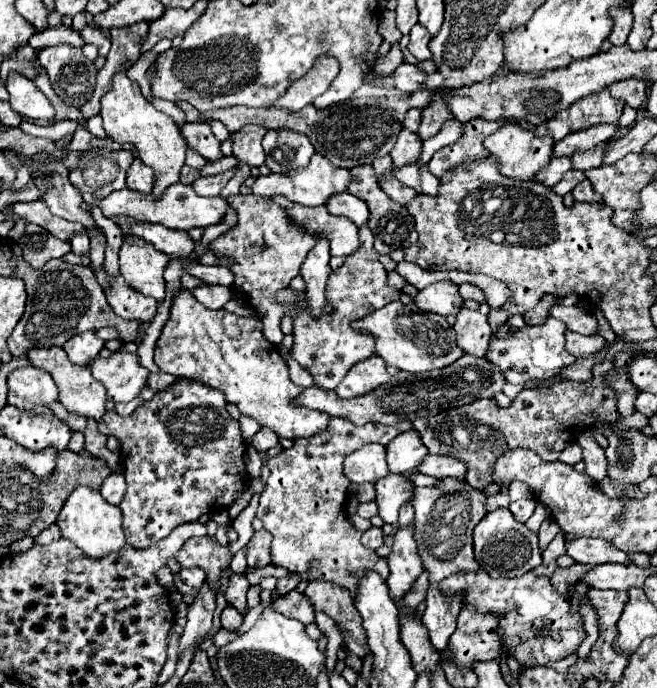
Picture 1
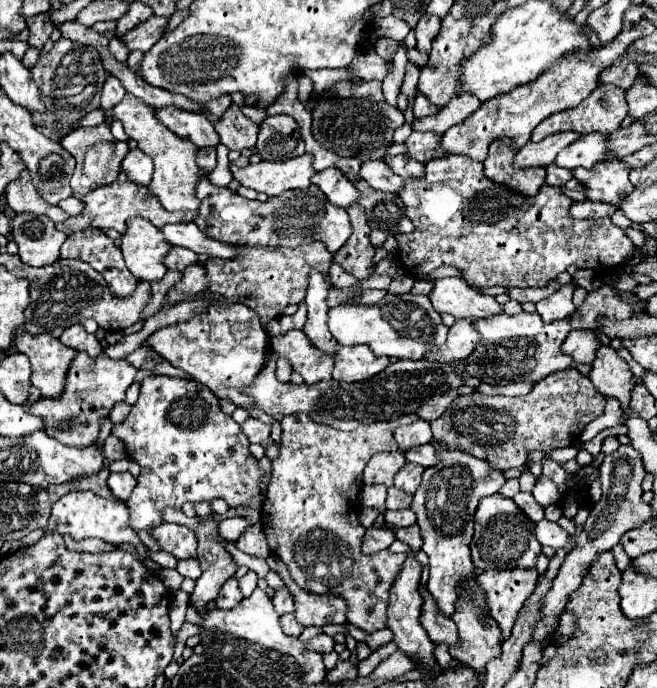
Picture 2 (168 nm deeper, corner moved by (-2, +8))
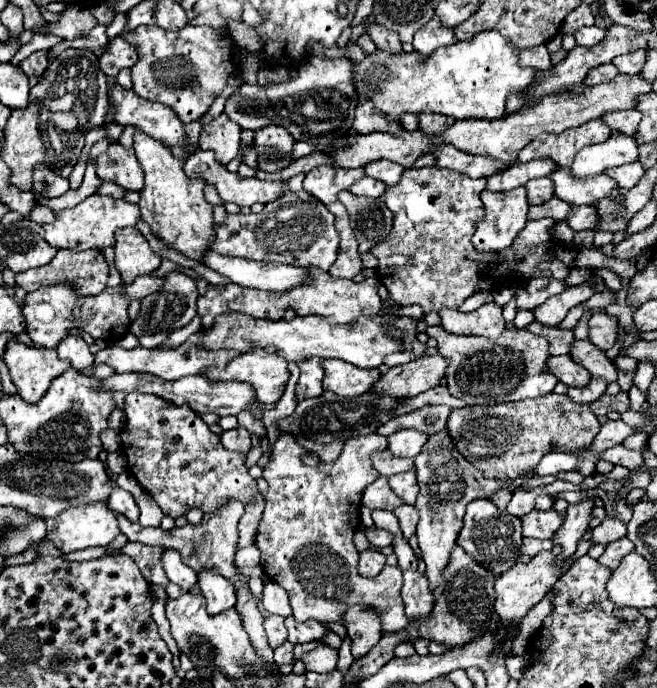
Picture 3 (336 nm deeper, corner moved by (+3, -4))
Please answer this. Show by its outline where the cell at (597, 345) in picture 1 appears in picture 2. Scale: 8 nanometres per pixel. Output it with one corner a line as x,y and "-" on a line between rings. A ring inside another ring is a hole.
572,330
562,344
562,352
570,354
574,362
592,364
598,346
600,346
600,340
594,330

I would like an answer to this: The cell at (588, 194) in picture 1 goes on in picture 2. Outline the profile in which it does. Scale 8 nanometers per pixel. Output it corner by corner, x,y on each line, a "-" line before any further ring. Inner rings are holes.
572,178
570,182
566,182
566,184
562,186
562,192
566,192
566,196
570,196
572,200
586,200
584,184
580,184
576,178

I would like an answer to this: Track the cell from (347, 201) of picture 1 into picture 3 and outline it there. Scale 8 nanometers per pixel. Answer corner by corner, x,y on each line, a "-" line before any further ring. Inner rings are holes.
315,166
303,180
303,188
313,194
323,204
331,204
337,200
341,190
347,190
347,184
353,184
363,174
363,168
357,170
343,170
333,166

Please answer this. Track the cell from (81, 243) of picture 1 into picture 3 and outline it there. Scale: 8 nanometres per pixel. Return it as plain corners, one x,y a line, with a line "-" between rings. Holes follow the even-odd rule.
89,196
85,202
69,208
55,212
55,220
49,224
43,224
45,228
45,240
53,248
67,248
73,252
81,252
87,248
107,248
113,246
115,238
113,232
117,228
129,228
135,226
137,220
141,220
141,212
137,204
129,204
125,200
115,200
111,196

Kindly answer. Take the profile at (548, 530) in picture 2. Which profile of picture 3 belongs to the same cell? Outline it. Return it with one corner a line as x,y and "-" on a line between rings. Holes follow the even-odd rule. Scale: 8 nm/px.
523,538
521,544
521,554
527,556
537,556
541,550
551,550
553,542
551,540
537,540
537,538

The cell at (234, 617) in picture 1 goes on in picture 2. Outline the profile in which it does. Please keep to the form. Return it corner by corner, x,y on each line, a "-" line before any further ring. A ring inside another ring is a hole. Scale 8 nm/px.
230,578
230,580
222,586
222,592
218,594
216,606
222,608
222,610
230,610
230,608
238,606
238,602
240,602
242,598
244,598
244,596
242,596
242,592
240,592
240,588
238,588
236,578

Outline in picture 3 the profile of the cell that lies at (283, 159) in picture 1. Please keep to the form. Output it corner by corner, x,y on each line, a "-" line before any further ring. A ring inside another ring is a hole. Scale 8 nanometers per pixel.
265,126
255,132
255,148
259,152
259,168
263,172
277,172
291,164
293,136
281,126

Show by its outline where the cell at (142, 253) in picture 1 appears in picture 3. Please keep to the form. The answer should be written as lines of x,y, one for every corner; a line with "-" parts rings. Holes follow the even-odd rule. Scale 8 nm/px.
137,228
115,232
115,266
125,284
131,284
137,276
151,274
159,264
161,258
149,248
149,242

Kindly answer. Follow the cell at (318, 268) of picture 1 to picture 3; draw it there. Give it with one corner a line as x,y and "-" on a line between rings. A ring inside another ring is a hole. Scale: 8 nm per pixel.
303,360
299,364
299,368
301,368
301,376
299,376
297,390
295,390
297,402
301,402
305,398
321,396
323,394
323,388
321,388
321,380
323,380
321,360

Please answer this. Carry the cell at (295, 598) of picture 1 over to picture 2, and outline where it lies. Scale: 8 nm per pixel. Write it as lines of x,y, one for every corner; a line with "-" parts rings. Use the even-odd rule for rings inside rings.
294,612
284,614
280,620
282,620
282,628
284,628
286,634
290,634
290,636
300,636
300,632
302,632
302,624
298,624

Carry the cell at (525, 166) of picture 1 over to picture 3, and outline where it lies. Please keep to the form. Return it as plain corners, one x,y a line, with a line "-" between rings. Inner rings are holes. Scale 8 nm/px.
515,188
515,190
509,190
509,192
483,192
481,198
483,198
483,204
485,204
483,206
485,216
475,226
475,234
473,234
475,250
481,252
481,254
507,250
527,222
529,204
527,204
527,196
525,196
525,188

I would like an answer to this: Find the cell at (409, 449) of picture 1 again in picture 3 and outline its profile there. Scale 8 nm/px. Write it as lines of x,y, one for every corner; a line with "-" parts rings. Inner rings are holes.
397,430
395,434
387,436
387,448
399,458
415,458
417,452
421,452
425,440
427,434
419,430

